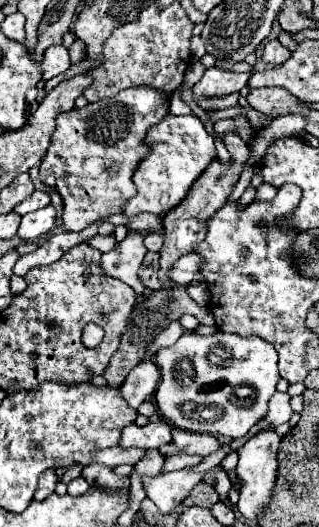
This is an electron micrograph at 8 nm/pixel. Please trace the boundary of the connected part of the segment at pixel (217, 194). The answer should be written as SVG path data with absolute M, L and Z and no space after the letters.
M233 131L225 133L223 141L227 145L227 151L231 153L231 161L221 163L219 159L215 159L211 163L211 167L207 167L207 171L203 171L203 179L199 179L199 183L195 183L195 187L191 187L191 195L187 195L187 203L183 203L183 207L175 207L175 211L171 211L171 215L165 215L165 219L163 219L165 221L165 243L163 243L163 249L159 251L161 253L159 279L163 283L163 289L175 287L167 279L167 267L171 267L171 263L175 259L179 259L181 255L191 253L193 247L203 241L203 235L207 233L207 231L203 231L203 219L207 219L207 215L215 213L219 207L223 207L223 203L227 203L233 187L239 181L241 171L245 169L249 157L251 157L249 147L245 145L245 141L237 133L233 133Z

